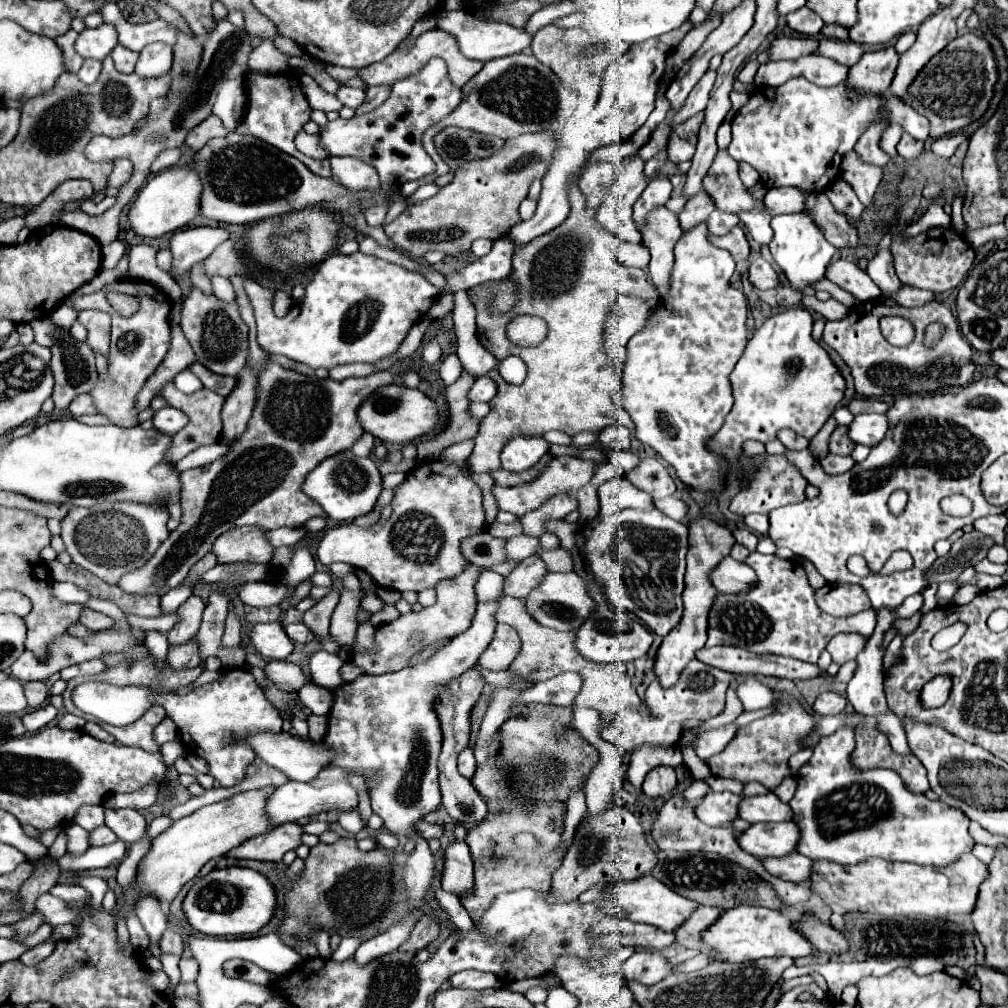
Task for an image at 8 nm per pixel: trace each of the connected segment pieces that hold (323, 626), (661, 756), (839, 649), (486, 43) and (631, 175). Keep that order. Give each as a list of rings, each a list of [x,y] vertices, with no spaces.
[[[331,591],[329,595],[325,595],[315,607],[311,607],[305,617],[303,623],[317,635],[317,637],[327,637],[329,635],[329,621],[331,621],[331,613],[335,611],[339,603],[339,593]]]
[[[643,745],[633,751],[631,755],[631,767],[627,771],[627,779],[633,785],[633,789],[641,789],[645,775],[659,765],[683,765],[681,759],[681,749],[679,747],[653,747],[653,745]]]
[[[841,633],[829,641],[827,651],[831,653],[833,661],[841,665],[841,663],[855,659],[865,649],[865,639],[867,637],[857,635],[857,633]]]
[[[443,11],[437,17],[437,29],[443,29],[445,33],[453,35],[459,49],[463,51],[463,55],[469,59],[477,59],[477,61],[491,61],[497,57],[521,53],[533,41],[533,35],[529,35],[525,29],[517,29],[517,27],[503,23],[503,21],[481,19],[481,17],[475,17],[467,11]]]
[[[631,155],[621,163],[615,183],[597,209],[597,221],[627,243],[641,243],[641,233],[631,215],[633,203],[641,197],[649,181],[643,173],[643,161],[637,155]]]

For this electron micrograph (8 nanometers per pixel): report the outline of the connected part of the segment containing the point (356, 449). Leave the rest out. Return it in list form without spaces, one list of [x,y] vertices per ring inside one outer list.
[[[363,433],[361,435],[361,439],[353,445],[353,453],[357,455],[357,457],[369,457],[369,453],[373,451],[373,445],[375,445],[375,437],[373,435],[367,435],[367,433]]]

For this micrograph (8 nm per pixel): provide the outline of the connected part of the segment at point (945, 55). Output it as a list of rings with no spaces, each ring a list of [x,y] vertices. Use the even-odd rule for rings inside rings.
[[[965,33],[963,37],[959,35],[943,51],[939,51],[911,83],[911,107],[931,121],[933,139],[959,133],[985,115],[995,93],[997,77],[997,59],[991,45],[975,33]]]

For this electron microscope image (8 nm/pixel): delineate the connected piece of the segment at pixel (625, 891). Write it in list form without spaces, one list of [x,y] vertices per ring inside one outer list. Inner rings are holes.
[[[643,875],[635,881],[615,883],[613,887],[607,889],[607,897],[621,903],[627,919],[637,921],[637,923],[649,923],[663,931],[675,931],[679,927],[679,923],[689,919],[689,913],[693,913],[699,907],[699,903],[685,899],[683,895],[677,895],[673,889],[669,889],[665,883],[661,883],[659,879],[655,879],[651,875]]]

